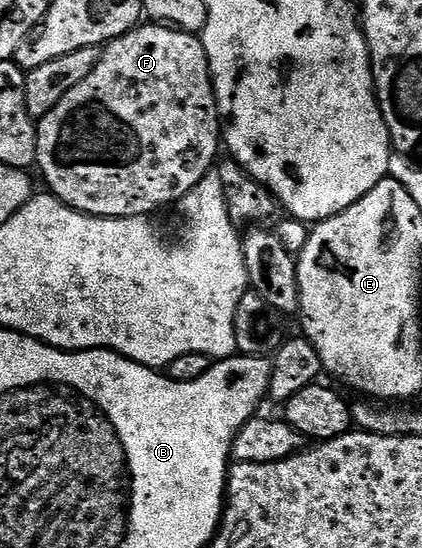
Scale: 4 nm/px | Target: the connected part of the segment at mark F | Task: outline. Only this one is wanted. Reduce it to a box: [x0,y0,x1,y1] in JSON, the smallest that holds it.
[37,21,221,219]

